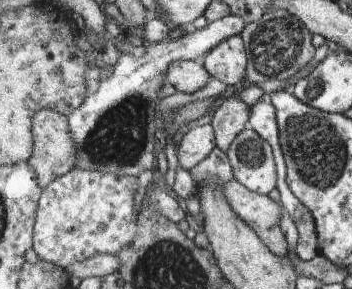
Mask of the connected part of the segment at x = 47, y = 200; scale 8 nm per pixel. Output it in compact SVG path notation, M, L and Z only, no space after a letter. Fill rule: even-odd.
M74 167L71 172L42 189L33 236L33 249L38 259L53 263L66 271L71 263L85 261L95 255L112 254L116 256L116 253L122 252L127 245L131 245L135 241L135 237L138 237L139 234L139 213L135 211L137 187L137 178L134 177L127 177L127 175L117 177L110 173L92 172L91 169Z

